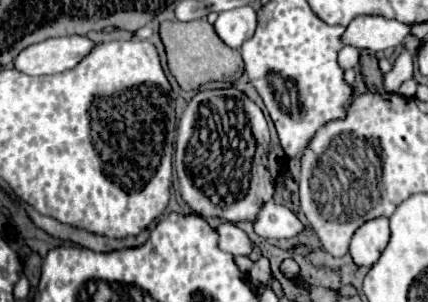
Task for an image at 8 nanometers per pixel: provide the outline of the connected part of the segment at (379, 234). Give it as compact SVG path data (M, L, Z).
M375 217L373 221L365 221L353 233L351 243L349 243L349 255L353 257L355 265L365 265L371 267L379 259L381 251L389 243L389 219L387 217Z

